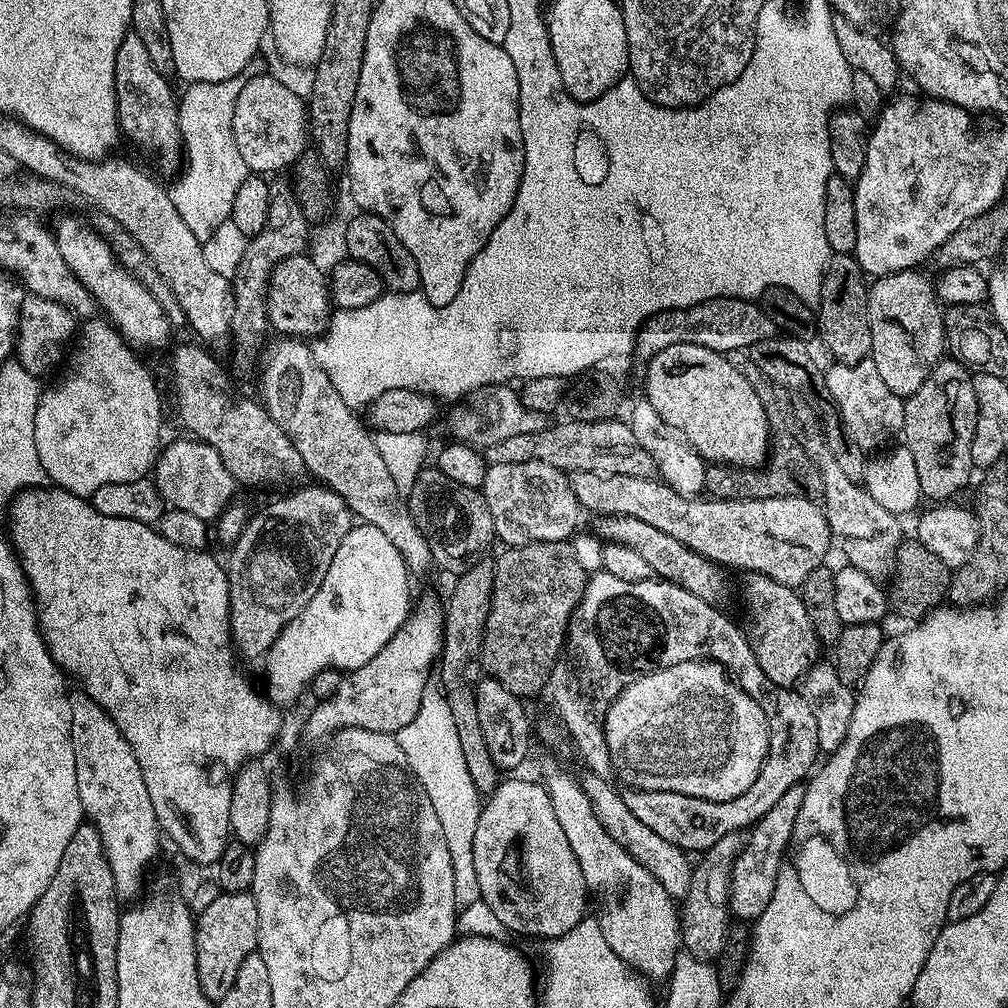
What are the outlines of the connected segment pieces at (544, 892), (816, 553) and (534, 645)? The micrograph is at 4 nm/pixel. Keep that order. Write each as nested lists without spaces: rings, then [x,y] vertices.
[[[501,779],[487,799],[483,801],[480,817],[478,818],[478,830],[474,830],[474,871],[478,874],[478,886],[480,887],[480,899],[494,910],[494,918],[501,929],[517,932],[520,936],[541,936],[544,942],[557,940],[560,936],[565,936],[578,922],[584,919],[586,909],[590,904],[590,893],[586,882],[582,878],[582,866],[578,866],[578,858],[574,858],[574,850],[570,848],[570,842],[566,840],[566,830],[562,830],[561,823],[558,822],[558,814],[554,814],[554,806],[550,802],[550,794],[543,783],[532,780],[508,780]]]
[[[573,472],[570,479],[577,502],[585,513],[596,512],[597,517],[629,516],[649,526],[658,526],[658,530],[670,534],[670,538],[678,538],[678,542],[690,550],[725,569],[740,568],[741,573],[757,572],[766,578],[774,578],[774,582],[799,586],[810,571],[825,563],[828,543],[834,540],[823,507],[801,494],[771,496],[761,500],[717,500],[683,496],[659,478],[648,480],[630,477],[629,474]]]
[[[539,541],[505,547],[503,551],[494,560],[494,588],[482,638],[480,666],[491,679],[502,682],[510,694],[529,698],[548,687],[556,659],[562,655],[572,613],[584,597],[586,573],[568,542]]]

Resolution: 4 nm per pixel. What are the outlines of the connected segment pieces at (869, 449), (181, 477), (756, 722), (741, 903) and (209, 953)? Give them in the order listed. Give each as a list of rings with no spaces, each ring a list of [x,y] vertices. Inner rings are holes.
[[[871,359],[857,364],[833,363],[824,373],[826,386],[830,390],[830,400],[838,406],[840,423],[853,442],[865,453],[872,454],[883,449],[887,440],[892,440],[904,431],[904,400],[882,382]],[[881,447],[881,448],[880,448]],[[876,448],[876,449],[875,449]]]
[[[184,438],[176,440],[165,447],[156,457],[154,469],[154,487],[161,501],[175,506],[178,510],[186,510],[186,514],[194,514],[194,518],[202,518],[205,522],[217,519],[224,509],[233,503],[238,481],[232,477],[230,470],[222,462],[218,450],[204,440]]]
[[[710,660],[678,662],[626,685],[604,715],[604,733],[615,775],[628,784],[624,786],[642,792],[677,792],[713,804],[746,794],[768,756],[767,716],[760,704],[719,663]]]
[[[804,784],[790,786],[790,790],[786,790],[786,794],[782,794],[782,798],[778,798],[778,803],[770,810],[766,810],[763,818],[752,825],[750,839],[747,841],[744,851],[734,862],[730,882],[728,910],[737,921],[755,922],[762,914],[762,910],[766,910],[766,902],[770,902],[770,898],[774,894],[774,886],[778,882],[780,869],[786,864],[784,851],[787,850],[788,843],[796,836],[798,810],[802,810],[804,790]]]
[[[221,891],[195,917],[196,925],[196,961],[198,962],[198,982],[202,986],[202,994],[210,1001],[218,1001],[226,998],[230,986],[234,986],[234,977],[238,974],[238,966],[242,966],[251,952],[257,951],[258,948],[258,906],[254,902],[251,891],[230,893]]]

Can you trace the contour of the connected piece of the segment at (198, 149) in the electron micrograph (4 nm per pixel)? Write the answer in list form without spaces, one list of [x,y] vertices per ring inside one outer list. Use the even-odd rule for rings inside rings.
[[[251,60],[237,76],[226,78],[226,82],[189,84],[178,96],[183,164],[168,193],[174,202],[174,210],[182,214],[182,222],[186,222],[194,238],[202,242],[210,239],[218,226],[230,219],[234,194],[238,194],[238,186],[242,186],[244,179],[250,175],[234,140],[232,119],[238,94],[247,80],[265,71],[262,60]]]

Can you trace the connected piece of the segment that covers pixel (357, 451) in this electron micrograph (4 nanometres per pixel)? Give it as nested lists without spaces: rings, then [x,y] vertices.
[[[276,339],[280,340],[262,352],[264,369],[260,372],[259,403],[282,426],[282,434],[294,442],[294,450],[302,454],[305,473],[337,492],[357,521],[382,530],[398,546],[413,577],[426,575],[428,567],[434,564],[432,551],[408,512],[405,497],[394,486],[386,462],[382,462],[373,433],[361,417],[361,421],[356,417],[359,415],[353,408],[342,402],[338,390],[334,390],[334,382],[326,378],[326,370],[318,366],[311,347],[303,339]]]

